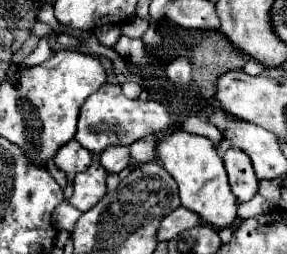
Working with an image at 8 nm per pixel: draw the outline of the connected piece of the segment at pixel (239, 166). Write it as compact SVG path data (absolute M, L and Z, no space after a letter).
M227 149L223 153L223 163L229 175L229 185L239 203L249 201L257 193L257 177L251 167L249 157L239 149Z

